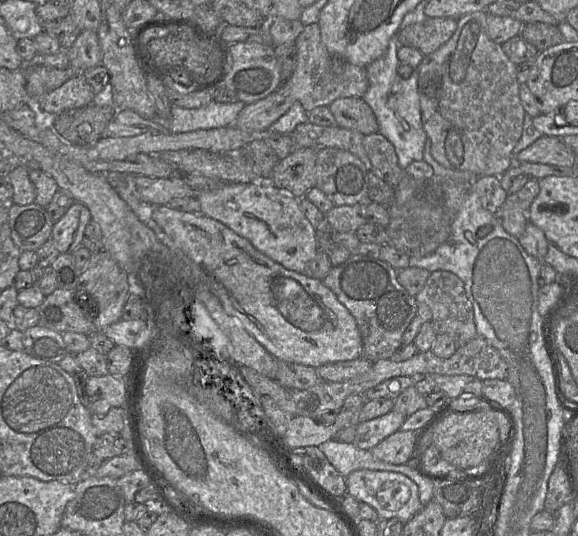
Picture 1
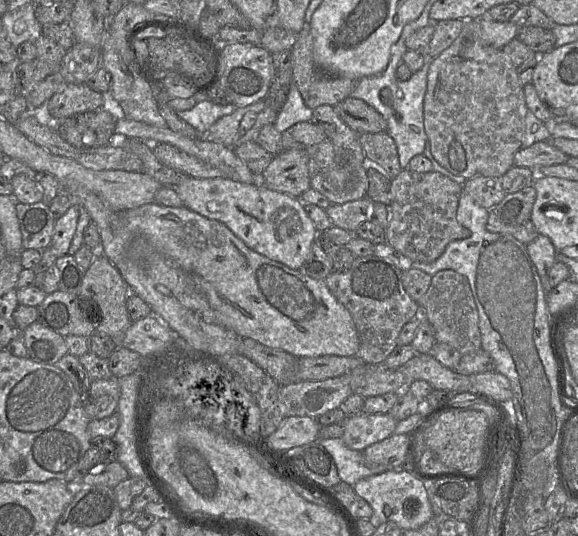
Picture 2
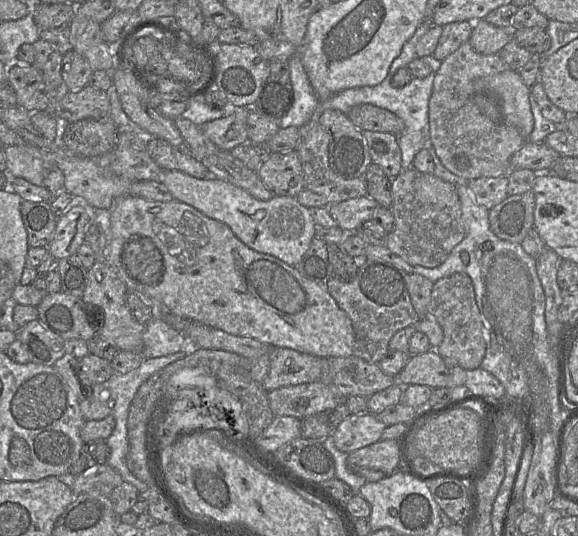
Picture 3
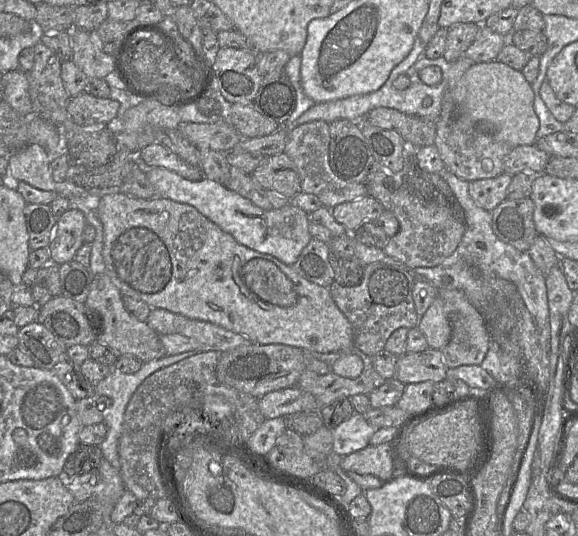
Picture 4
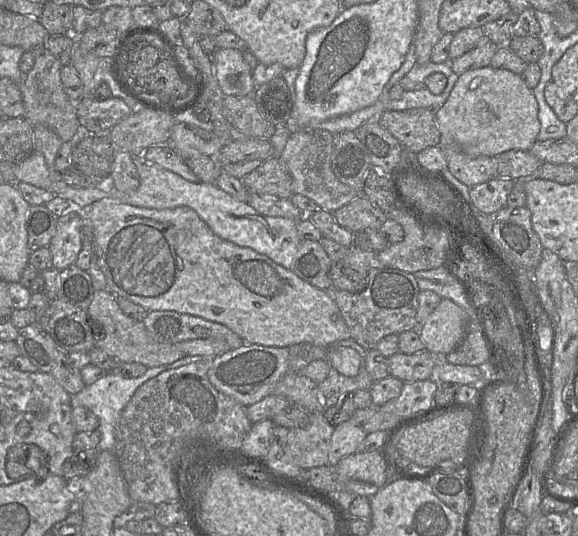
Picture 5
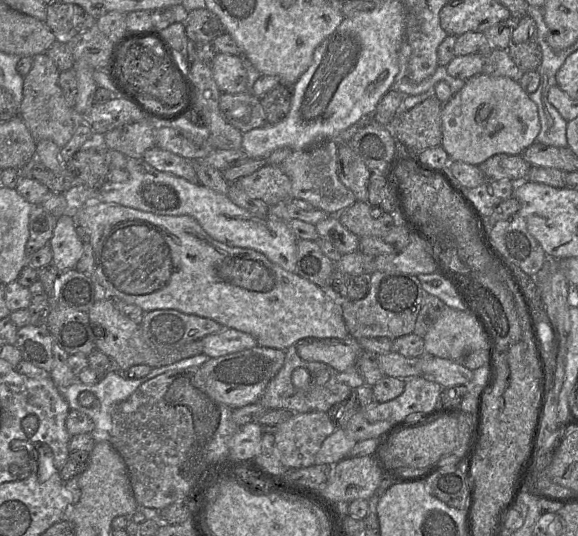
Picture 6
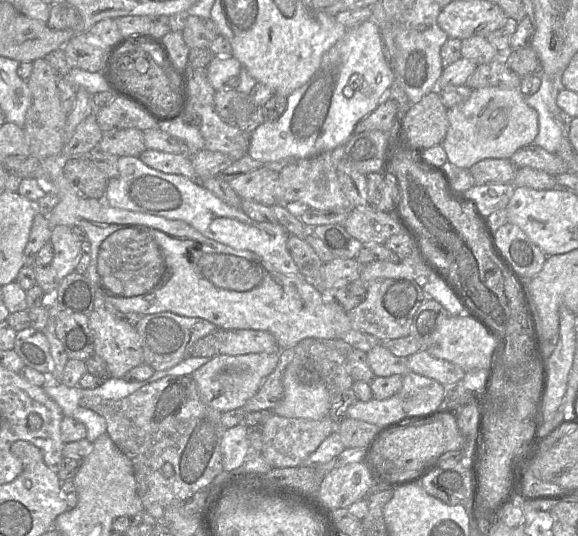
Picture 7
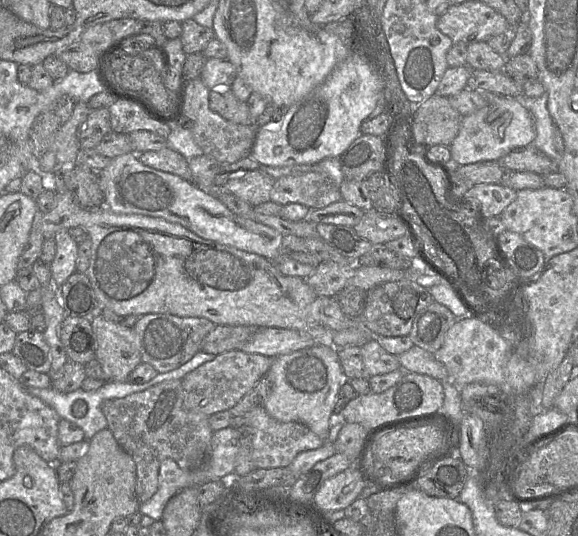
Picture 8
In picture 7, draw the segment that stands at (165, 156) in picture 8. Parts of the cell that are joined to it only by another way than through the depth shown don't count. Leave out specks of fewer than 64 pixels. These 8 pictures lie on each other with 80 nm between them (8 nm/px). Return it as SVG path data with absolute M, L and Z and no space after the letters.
M146 149L140 154L139 158L153 169L164 173L182 175L194 183L201 183L190 158L187 156Z

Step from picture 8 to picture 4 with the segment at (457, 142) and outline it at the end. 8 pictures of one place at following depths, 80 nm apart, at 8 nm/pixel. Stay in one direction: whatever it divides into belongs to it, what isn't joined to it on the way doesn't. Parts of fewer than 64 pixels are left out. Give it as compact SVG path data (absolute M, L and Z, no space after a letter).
M496 60L473 64L453 90L457 113L464 116L499 142L512 147L533 145L539 119L534 111L534 92L522 73Z

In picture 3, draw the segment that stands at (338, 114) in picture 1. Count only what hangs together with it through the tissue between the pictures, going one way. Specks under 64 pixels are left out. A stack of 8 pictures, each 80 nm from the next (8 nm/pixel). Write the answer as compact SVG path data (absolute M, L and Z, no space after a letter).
M372 104L354 106L346 115L361 131L388 132L398 137L405 128L394 113Z

